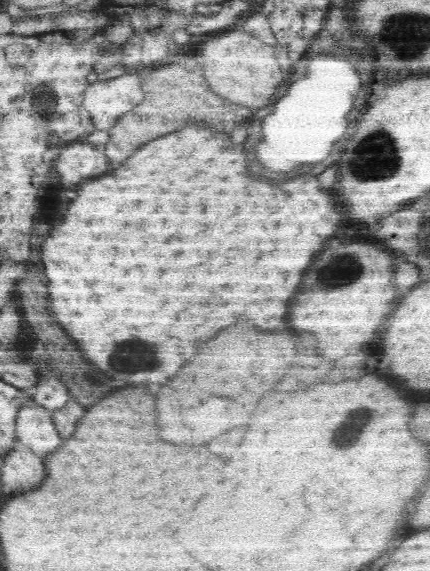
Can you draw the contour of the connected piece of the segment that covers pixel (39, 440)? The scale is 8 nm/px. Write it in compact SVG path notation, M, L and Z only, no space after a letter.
M33 399L22 404L18 410L16 438L18 444L28 446L36 456L42 458L54 452L64 442L51 419L51 411Z

